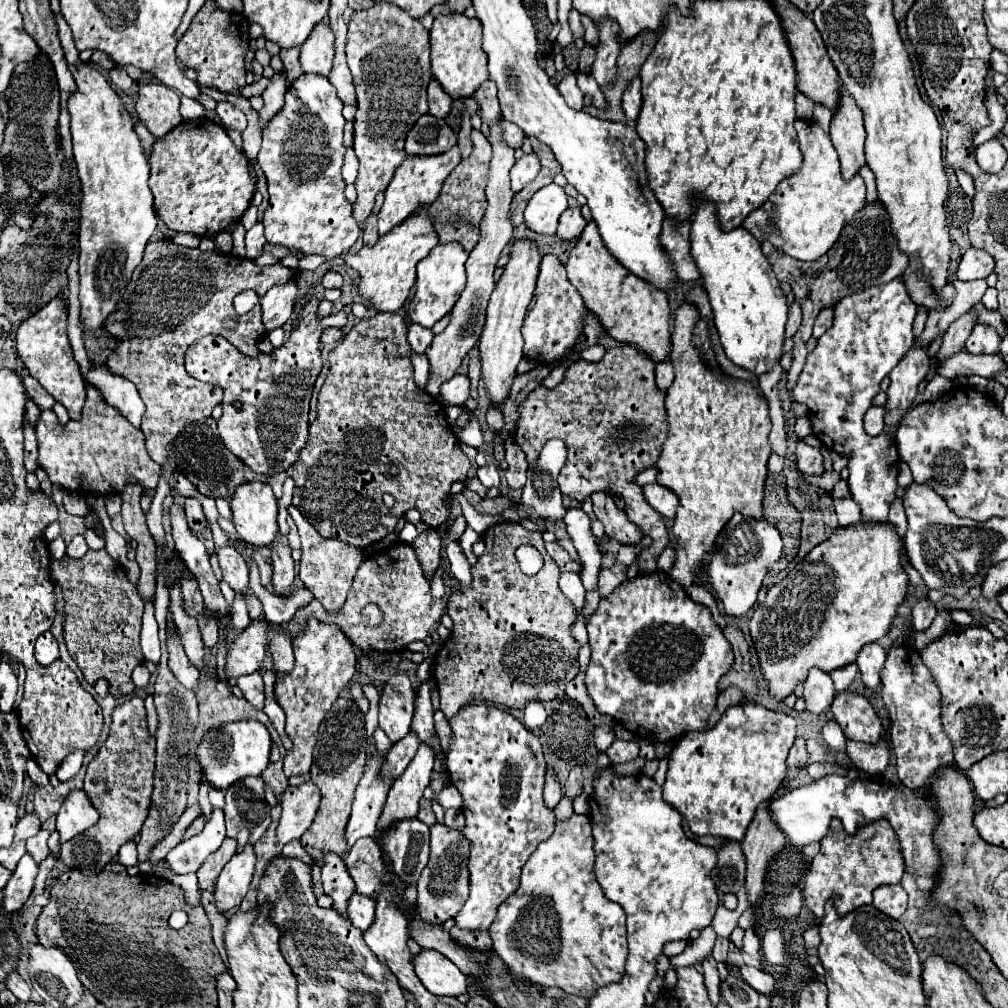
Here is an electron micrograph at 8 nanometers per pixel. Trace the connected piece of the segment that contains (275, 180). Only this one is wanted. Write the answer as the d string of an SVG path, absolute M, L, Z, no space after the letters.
M302 74L286 90L286 102L282 110L272 118L272 122L262 132L262 148L258 152L258 164L268 180L268 208L264 212L262 224L266 230L266 240L286 248L296 248L304 254L320 254L333 259L348 251L358 239L361 229L352 218L352 204L344 196L344 146L342 146L342 100L338 100L334 86L328 78L318 74Z

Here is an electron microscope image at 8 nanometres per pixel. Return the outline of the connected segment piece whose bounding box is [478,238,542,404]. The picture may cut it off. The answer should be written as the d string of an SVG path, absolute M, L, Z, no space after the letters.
M520 238L510 244L510 260L504 266L504 272L500 280L496 282L496 288L492 292L492 298L488 302L486 310L486 324L480 334L480 358L482 358L482 376L486 382L486 390L492 404L498 404L506 398L510 384L516 376L516 366L524 358L522 346L524 338L520 334L520 326L526 314L526 308L532 300L538 268L542 262L542 254L538 252L538 246L530 238Z

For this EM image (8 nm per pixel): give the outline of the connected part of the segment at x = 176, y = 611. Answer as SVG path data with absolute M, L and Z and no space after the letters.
M180 584L174 585L170 590L169 610L172 612L176 628L180 632L180 640L182 640L186 656L202 674L208 676L208 672L204 672L204 642L200 638L198 620L192 616L186 616Z

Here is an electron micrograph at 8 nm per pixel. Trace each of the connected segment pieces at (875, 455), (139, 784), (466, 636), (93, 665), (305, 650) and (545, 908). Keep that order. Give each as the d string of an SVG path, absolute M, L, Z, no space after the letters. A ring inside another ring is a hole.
M900 278L884 284L884 286L872 286L860 294L850 294L842 298L834 306L834 322L832 326L818 338L818 344L814 352L808 354L806 366L798 378L798 384L794 388L792 398L808 406L808 418L812 422L814 436L832 452L838 452L840 456L848 458L848 470L850 470L850 492L852 498L860 504L864 518L870 522L886 522L888 518L888 506L896 498L896 478L898 478L898 448L892 432L882 432L878 436L870 436L864 432L862 418L870 406L874 406L874 396L880 392L880 382L884 376L890 374L890 370L896 366L896 362L906 354L910 344L914 342L912 334L912 322L916 316L916 304L910 300L906 286Z
M134 694L130 700L114 708L108 738L88 764L84 790L90 794L90 800L100 812L100 820L86 832L60 844L60 860L66 866L80 870L84 876L88 876L86 870L96 870L90 876L98 876L98 870L102 870L118 854L118 848L140 834L150 808L154 750L156 738L150 736L148 730L144 698Z
M500 522L490 526L482 534L482 540L486 542L486 554L478 558L476 568L472 568L472 588L462 584L462 592L452 592L450 596L448 614L454 620L454 630L434 660L432 674L438 682L440 710L446 718L452 718L460 712L460 708L472 702L492 702L508 708L524 708L532 700L552 700L564 694L566 684L578 674L580 646L570 636L574 610L570 606L570 600L566 600L566 596L558 588L560 568L546 552L542 532L530 532L520 522ZM522 544L534 546L544 558L542 570L534 576L526 576L514 556L516 548ZM480 578L486 578L486 584L482 584Z
M88 550L82 558L64 558L64 564L52 560L54 582L62 586L66 598L64 610L64 638L70 656L78 662L86 682L94 684L106 678L110 694L116 698L134 694L130 680L132 670L144 662L140 650L140 628L144 602L126 578L122 564L110 558L106 550Z
M310 620L304 636L292 640L296 666L290 674L278 674L276 698L286 712L286 734L294 742L294 748L284 756L284 774L298 776L308 774L312 766L312 748L316 744L320 722L330 706L336 702L340 690L352 680L354 666L358 662L352 642L334 624Z
M572 814L568 820L556 820L556 828L554 834L544 840L528 858L528 862L522 868L522 876L520 876L520 886L514 894L510 894L498 908L498 916L494 920L494 924L490 926L490 938L492 938L492 948L494 952L500 956L500 960L508 966L510 974L516 978L524 978L532 984L540 984L540 986L554 986L554 988L562 988L568 994L574 996L582 996L582 998L590 998L598 988L610 984L610 982L618 982L624 974L624 964L628 958L628 942L626 942L626 912L618 902L612 902L604 896L600 884L596 882L594 876L594 836L592 836L592 826L588 816L584 814Z

